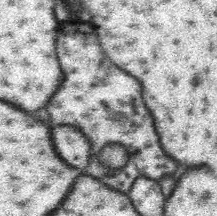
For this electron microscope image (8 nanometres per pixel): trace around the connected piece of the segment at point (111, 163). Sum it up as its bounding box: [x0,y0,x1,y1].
[46,23,178,191]

